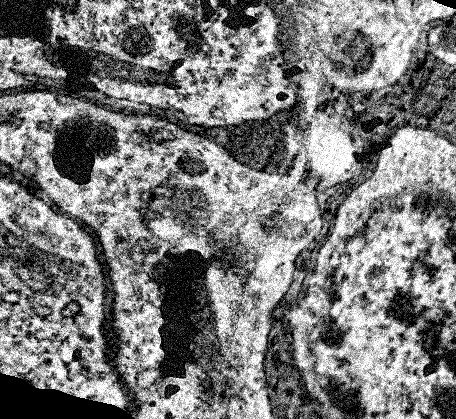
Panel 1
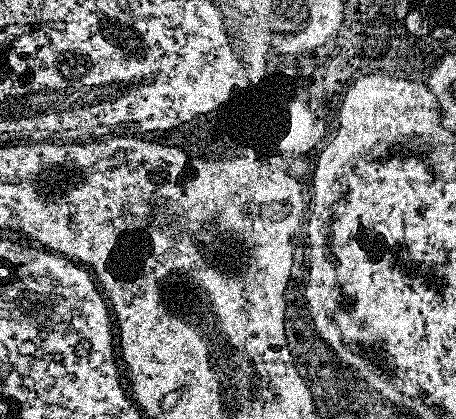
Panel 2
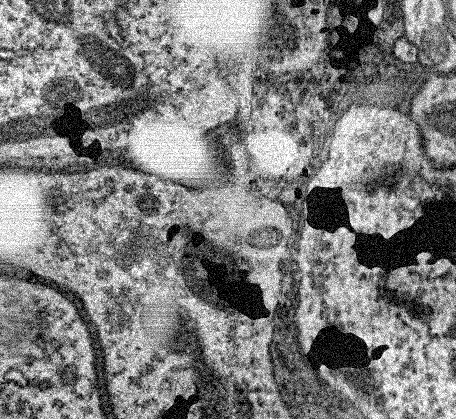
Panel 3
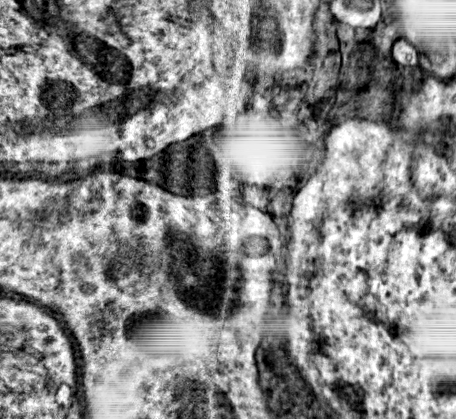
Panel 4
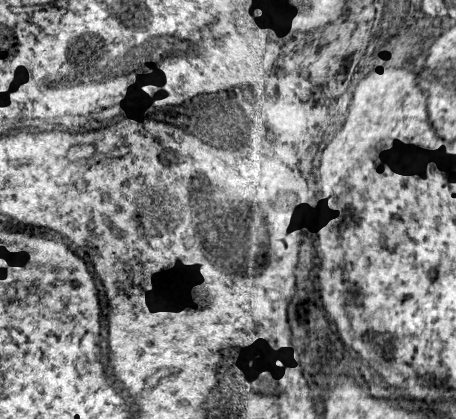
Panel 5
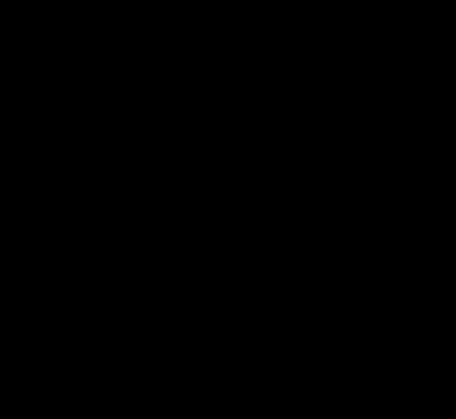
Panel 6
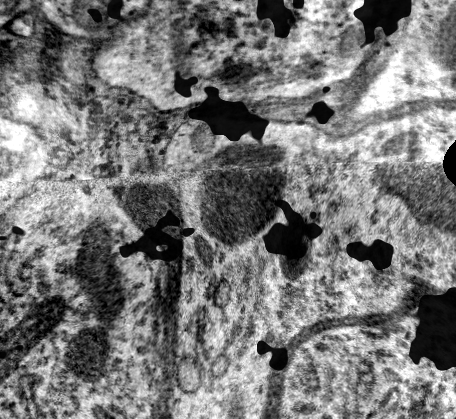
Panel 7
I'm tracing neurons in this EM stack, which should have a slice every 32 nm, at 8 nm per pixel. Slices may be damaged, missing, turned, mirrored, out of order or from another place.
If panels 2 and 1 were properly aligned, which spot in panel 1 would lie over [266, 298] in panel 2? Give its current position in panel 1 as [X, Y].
[258, 310]

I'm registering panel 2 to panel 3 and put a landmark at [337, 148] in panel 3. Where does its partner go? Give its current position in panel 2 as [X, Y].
[350, 120]

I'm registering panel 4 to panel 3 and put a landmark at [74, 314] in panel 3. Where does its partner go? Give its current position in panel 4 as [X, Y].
[57, 327]

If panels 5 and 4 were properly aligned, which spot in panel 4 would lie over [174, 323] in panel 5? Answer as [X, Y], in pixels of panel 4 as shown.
[142, 368]

